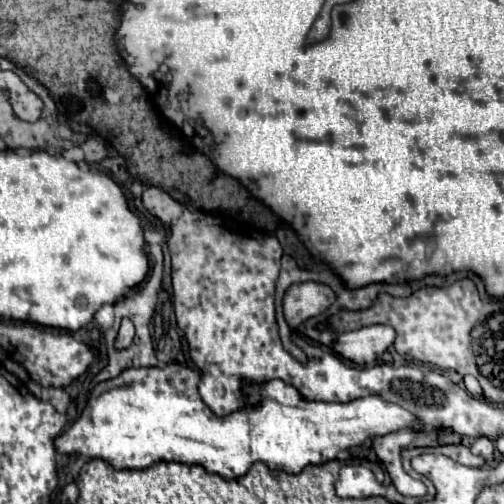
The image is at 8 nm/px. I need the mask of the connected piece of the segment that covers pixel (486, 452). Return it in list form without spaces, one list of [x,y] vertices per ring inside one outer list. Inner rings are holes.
[[[486,436],[476,438],[474,444],[472,444],[472,454],[482,456],[486,462],[492,462],[494,460],[494,444],[492,444],[492,440],[486,438]]]

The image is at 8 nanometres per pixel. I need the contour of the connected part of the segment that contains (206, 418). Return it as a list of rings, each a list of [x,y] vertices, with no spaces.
[[[166,364],[164,368],[140,368],[134,370],[134,380],[112,392],[102,392],[96,400],[90,400],[82,416],[70,426],[70,430],[56,438],[56,450],[64,454],[78,454],[88,458],[102,458],[116,470],[150,468],[158,460],[172,460],[180,464],[200,464],[206,472],[218,474],[224,480],[244,476],[254,462],[264,462],[270,470],[282,470],[286,474],[298,474],[304,466],[320,466],[336,458],[338,452],[364,444],[374,436],[386,436],[400,430],[424,430],[424,422],[398,404],[390,404],[380,396],[364,396],[356,402],[306,402],[296,394],[296,388],[272,380],[264,386],[244,388],[248,406],[236,414],[218,418],[202,402],[198,394],[200,374],[180,364]]]

